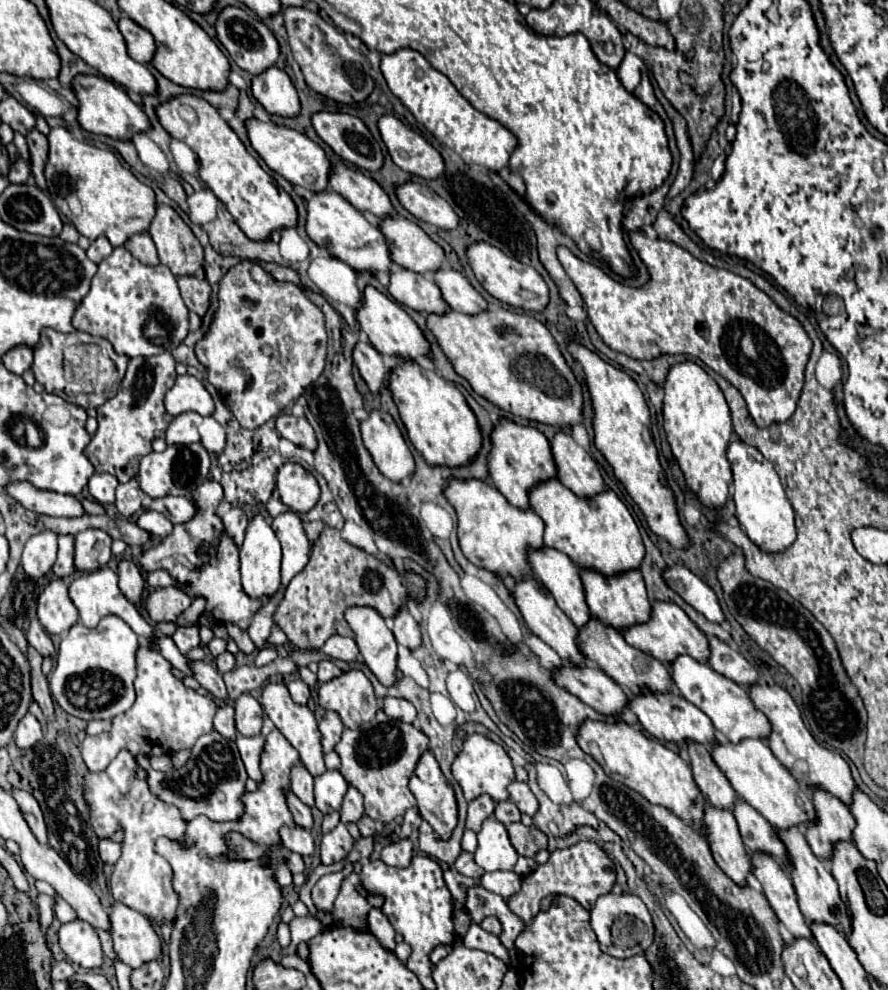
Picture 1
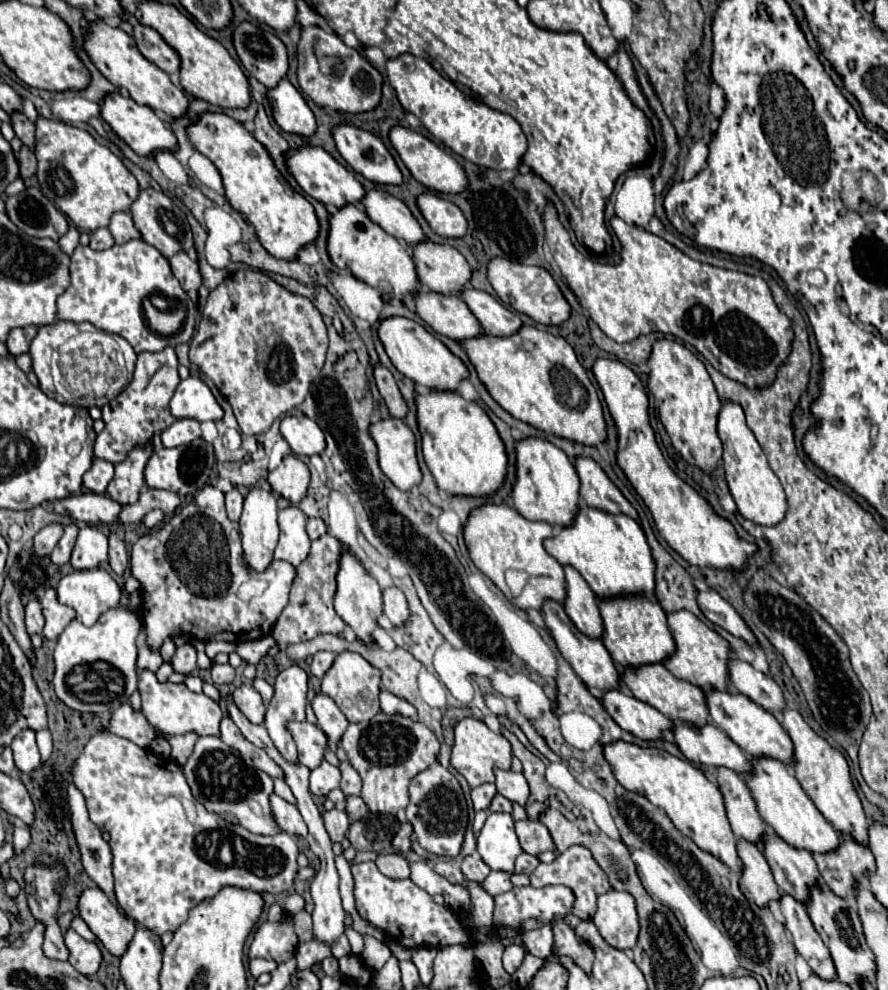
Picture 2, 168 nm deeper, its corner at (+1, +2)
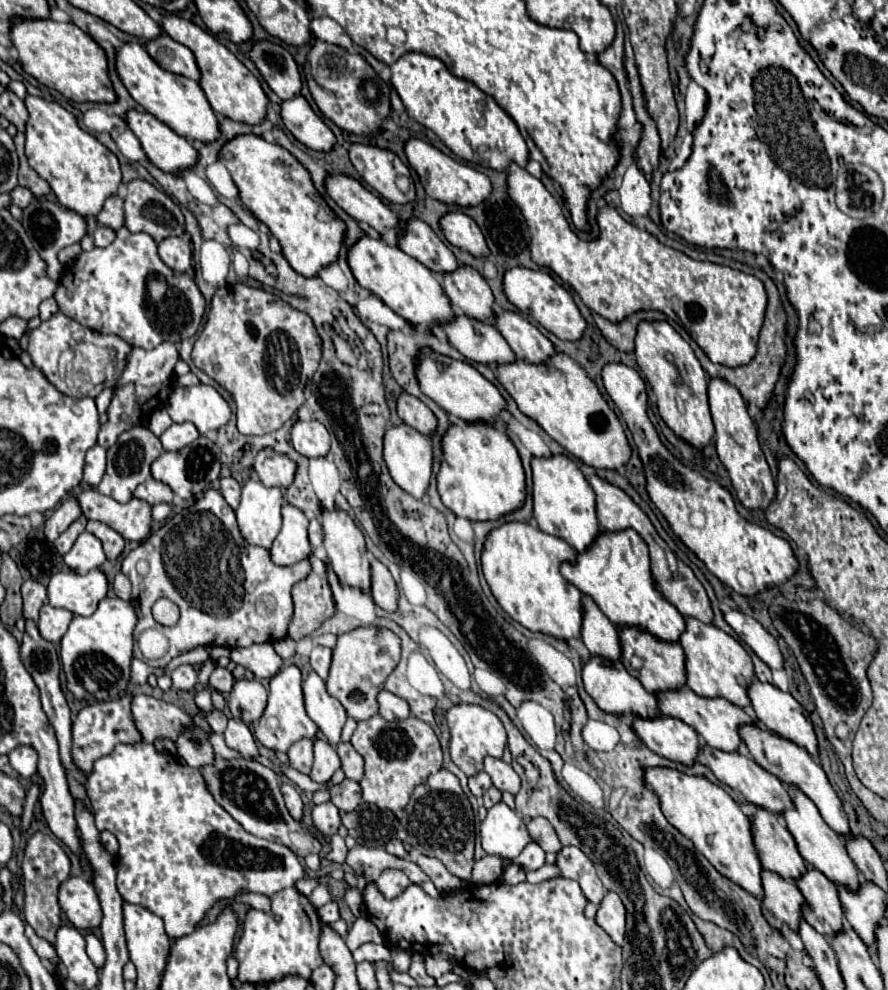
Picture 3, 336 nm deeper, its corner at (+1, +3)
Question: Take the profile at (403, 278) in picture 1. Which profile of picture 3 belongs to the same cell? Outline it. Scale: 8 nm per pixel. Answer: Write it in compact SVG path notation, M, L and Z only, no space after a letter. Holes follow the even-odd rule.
M457 316L453 322L443 324L443 330L447 332L451 346L455 346L471 362L487 364L491 368L515 362L515 352L511 350L511 346L507 344L507 340L501 336L501 332L493 324L485 324L485 322L467 318L467 316Z

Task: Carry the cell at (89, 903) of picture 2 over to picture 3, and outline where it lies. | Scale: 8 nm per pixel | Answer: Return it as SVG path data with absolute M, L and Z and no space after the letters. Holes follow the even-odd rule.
M71 876L59 886L59 906L75 928L97 928L101 922L101 906L91 882Z

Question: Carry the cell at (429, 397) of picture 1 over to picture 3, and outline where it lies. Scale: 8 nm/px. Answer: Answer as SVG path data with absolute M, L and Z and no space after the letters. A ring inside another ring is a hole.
M453 424L443 436L443 462L437 474L443 504L459 518L497 520L525 502L525 472L521 458L505 432L491 424Z

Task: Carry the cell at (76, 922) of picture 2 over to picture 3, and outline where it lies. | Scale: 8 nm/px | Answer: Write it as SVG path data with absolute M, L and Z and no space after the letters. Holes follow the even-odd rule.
M89 934L85 940L87 940L87 954L93 960L93 964L103 966L105 964L105 950L103 950L101 940L97 936L93 936L93 934Z

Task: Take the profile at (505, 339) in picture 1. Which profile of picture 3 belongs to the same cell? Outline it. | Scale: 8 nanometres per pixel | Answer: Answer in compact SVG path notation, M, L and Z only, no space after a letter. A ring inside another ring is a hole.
M555 354L545 364L529 364L523 360L515 360L513 364L503 364L495 368L499 382L507 388L507 392L515 398L519 410L533 418L557 444L561 444L569 454L579 458L583 464L591 468L607 468L617 470L625 466L631 458L631 446L625 436L625 430L617 418L617 414L609 408L607 400L601 396L595 382L587 376L587 372L569 356Z

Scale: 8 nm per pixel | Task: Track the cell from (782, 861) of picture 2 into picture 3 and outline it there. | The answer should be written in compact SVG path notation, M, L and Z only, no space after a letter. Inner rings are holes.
M809 868L797 888L805 896L805 920L823 936L837 936L845 928L845 916L839 902L837 886L815 868Z

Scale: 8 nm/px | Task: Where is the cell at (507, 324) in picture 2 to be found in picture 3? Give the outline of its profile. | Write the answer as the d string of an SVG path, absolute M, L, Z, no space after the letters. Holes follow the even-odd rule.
M501 312L495 318L495 328L503 334L503 338L509 342L517 358L531 362L531 364L543 364L551 356L557 354L553 342L545 338L537 326L533 326L527 318L515 314L515 312Z

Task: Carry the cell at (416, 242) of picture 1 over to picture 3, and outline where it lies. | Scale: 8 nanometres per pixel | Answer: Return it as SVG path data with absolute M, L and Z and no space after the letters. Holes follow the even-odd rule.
M461 266L457 272L443 274L443 288L455 312L475 320L495 318L493 292L477 270Z

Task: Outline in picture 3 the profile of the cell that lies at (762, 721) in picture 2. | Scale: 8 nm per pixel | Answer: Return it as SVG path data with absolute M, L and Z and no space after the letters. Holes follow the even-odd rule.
M747 724L745 728L741 728L741 738L745 742L745 746L749 748L751 756L755 758L755 762L759 766L763 766L767 772L775 774L781 782L785 784L791 784L791 786L797 786L809 800L815 802L815 806L819 808L823 820L843 838L849 838L851 836L851 828L849 828L849 820L843 812L843 806L841 806L841 800L839 796L835 794L833 786L829 784L825 772L821 766L817 766L817 762L797 744L789 742L789 740L783 740L779 738L777 734L765 730L765 728L759 728L759 724Z

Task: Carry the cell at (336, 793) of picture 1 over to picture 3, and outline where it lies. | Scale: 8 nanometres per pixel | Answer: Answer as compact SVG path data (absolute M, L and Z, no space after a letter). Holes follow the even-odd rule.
M317 738L313 742L313 754L315 754L315 762L313 762L311 778L315 782L327 782L327 780L331 780L331 776L335 774L335 770L341 768L341 760L337 756L337 750L331 744L327 744L325 740Z

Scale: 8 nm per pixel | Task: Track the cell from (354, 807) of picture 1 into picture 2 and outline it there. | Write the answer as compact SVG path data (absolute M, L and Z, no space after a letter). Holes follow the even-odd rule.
M349 761L341 763L341 791L349 797L349 795L359 795L361 793L361 777L357 775L357 771L349 765Z

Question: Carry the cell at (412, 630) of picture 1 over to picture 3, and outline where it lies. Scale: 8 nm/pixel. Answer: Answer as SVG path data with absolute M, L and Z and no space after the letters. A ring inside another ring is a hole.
M373 558L373 562L371 562L371 588L369 588L369 596L383 610L395 612L397 610L397 594L399 594L399 590L397 590L397 584L395 584L389 568Z

